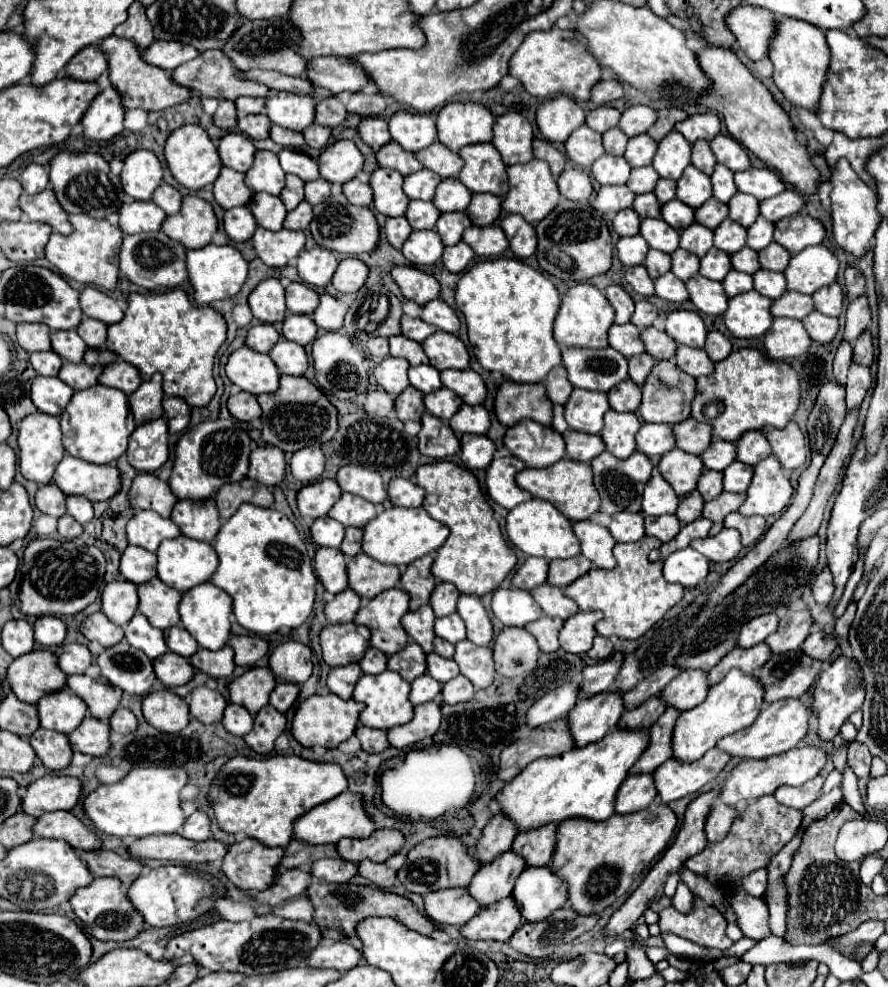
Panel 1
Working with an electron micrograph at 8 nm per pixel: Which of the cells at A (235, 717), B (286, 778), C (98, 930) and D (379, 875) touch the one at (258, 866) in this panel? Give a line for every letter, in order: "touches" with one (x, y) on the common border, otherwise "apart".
A: apart
B: touches (263, 843)
C: apart
D: apart

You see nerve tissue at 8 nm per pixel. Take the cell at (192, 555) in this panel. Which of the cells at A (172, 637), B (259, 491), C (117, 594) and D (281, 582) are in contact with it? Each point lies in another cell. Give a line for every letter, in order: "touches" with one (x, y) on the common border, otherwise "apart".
A: apart
B: apart
C: apart
D: touches (218, 560)

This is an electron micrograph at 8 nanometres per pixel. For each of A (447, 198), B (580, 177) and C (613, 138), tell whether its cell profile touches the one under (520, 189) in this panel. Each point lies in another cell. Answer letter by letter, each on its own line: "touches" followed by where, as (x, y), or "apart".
A: apart
B: touches (558, 188)
C: apart

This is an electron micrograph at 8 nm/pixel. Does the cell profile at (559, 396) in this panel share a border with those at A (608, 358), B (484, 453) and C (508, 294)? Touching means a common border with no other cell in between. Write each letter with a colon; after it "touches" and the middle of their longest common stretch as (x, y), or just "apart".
A: touches (567, 374)
B: apart
C: touches (551, 370)

